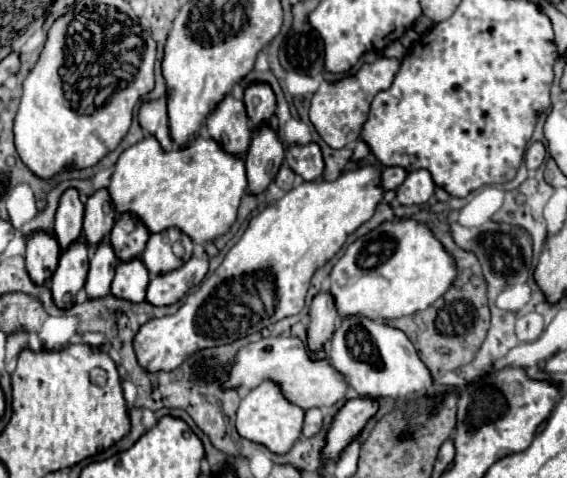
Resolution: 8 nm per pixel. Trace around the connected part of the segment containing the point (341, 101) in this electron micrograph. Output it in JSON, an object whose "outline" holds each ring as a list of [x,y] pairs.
{"outline":[[[377,58],[373,64],[363,64],[361,70],[355,76],[343,78],[337,84],[321,82],[319,90],[313,96],[309,118],[319,132],[319,136],[331,146],[331,148],[343,148],[349,142],[357,142],[363,122],[367,120],[369,104],[375,98],[379,90],[385,90],[391,86],[391,80],[399,68],[399,62],[393,62],[393,58]]]}

